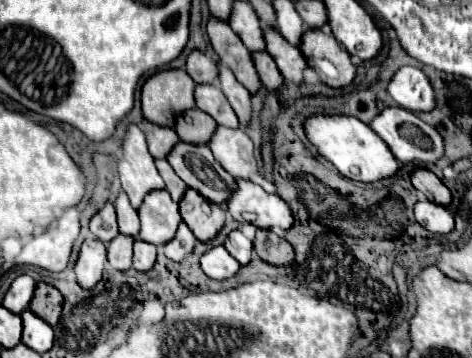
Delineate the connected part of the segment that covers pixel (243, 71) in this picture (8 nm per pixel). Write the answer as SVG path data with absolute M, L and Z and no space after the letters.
M215 18L209 20L207 34L209 34L211 46L217 52L219 60L225 62L233 70L237 80L251 94L257 94L261 90L263 82L259 80L259 74L255 74L255 64L251 60L251 52L245 48L245 44L239 40L239 36L235 36L235 32L229 28L229 24L219 22Z

